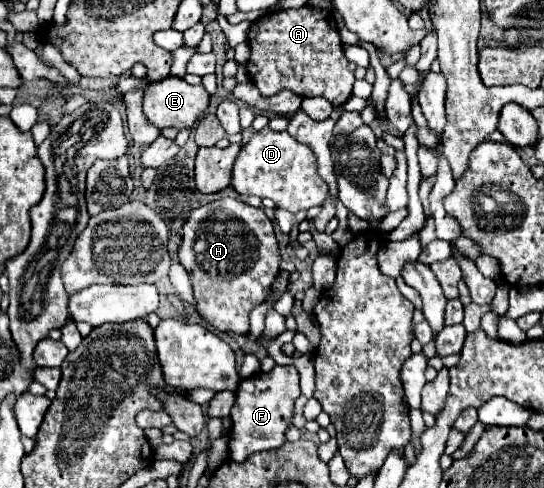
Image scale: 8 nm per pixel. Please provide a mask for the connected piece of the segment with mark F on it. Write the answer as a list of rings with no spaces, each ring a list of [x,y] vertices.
[[[275,366],[271,372],[257,372],[241,380],[235,392],[237,400],[231,408],[233,426],[229,430],[229,458],[245,462],[251,454],[279,448],[287,442],[285,432],[293,420],[293,404],[299,396],[299,372],[295,366]]]

